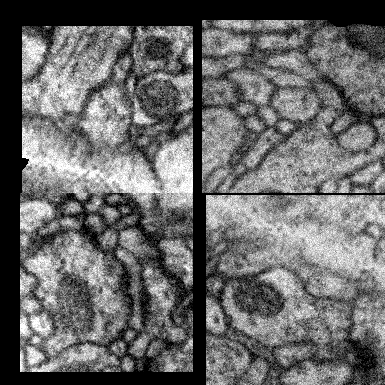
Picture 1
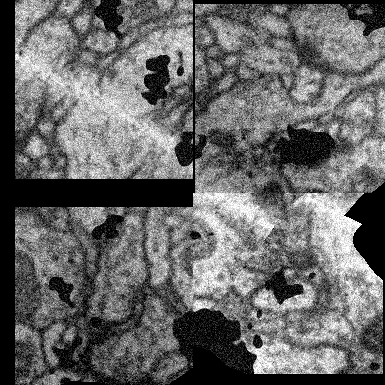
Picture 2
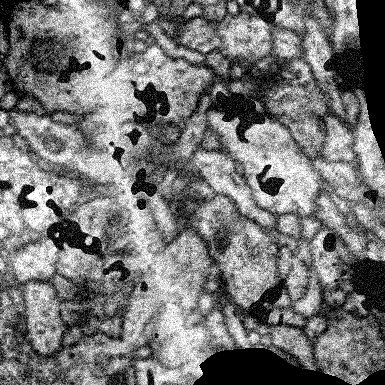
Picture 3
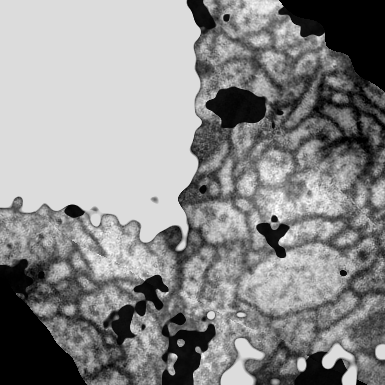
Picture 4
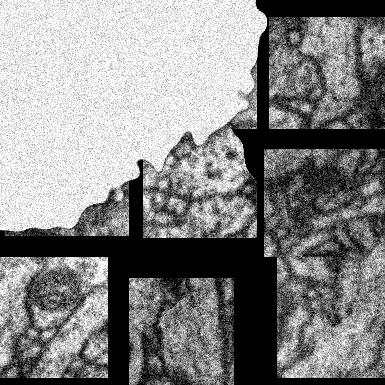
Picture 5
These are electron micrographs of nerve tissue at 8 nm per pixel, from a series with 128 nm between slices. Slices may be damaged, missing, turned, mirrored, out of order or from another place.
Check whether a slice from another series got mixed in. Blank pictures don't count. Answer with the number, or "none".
none

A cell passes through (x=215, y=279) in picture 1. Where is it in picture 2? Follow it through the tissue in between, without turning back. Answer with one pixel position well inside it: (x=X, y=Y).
(x=181, y=232)

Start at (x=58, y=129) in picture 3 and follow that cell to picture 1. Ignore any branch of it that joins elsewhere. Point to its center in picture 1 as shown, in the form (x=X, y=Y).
(x=180, y=262)

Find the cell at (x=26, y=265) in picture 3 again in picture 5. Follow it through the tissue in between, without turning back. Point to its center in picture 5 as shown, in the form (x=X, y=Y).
(x=315, y=268)

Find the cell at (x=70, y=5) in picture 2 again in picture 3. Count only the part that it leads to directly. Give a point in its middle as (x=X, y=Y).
(x=286, y=46)

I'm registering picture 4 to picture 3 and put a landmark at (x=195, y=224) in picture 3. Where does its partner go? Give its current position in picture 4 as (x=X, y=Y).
(x=264, y=181)

